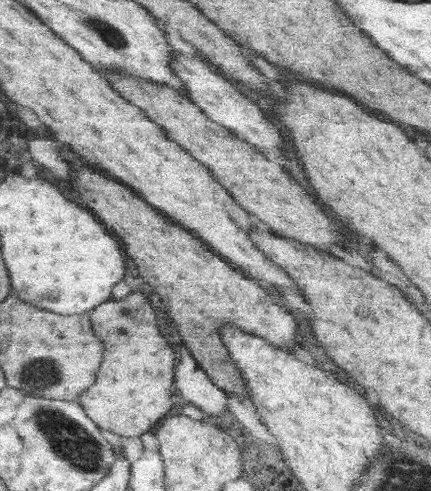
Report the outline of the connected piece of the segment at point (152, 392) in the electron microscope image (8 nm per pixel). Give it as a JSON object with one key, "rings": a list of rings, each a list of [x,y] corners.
{"rings":[[[138,289],[125,299],[109,300],[89,312],[96,336],[105,346],[104,362],[101,364],[95,385],[81,394],[79,403],[88,412],[89,417],[101,429],[123,437],[141,437],[143,433],[153,432],[173,409],[173,387],[175,387],[175,366],[179,355],[175,345],[167,343],[159,327],[153,323],[155,309],[149,299]]]}

